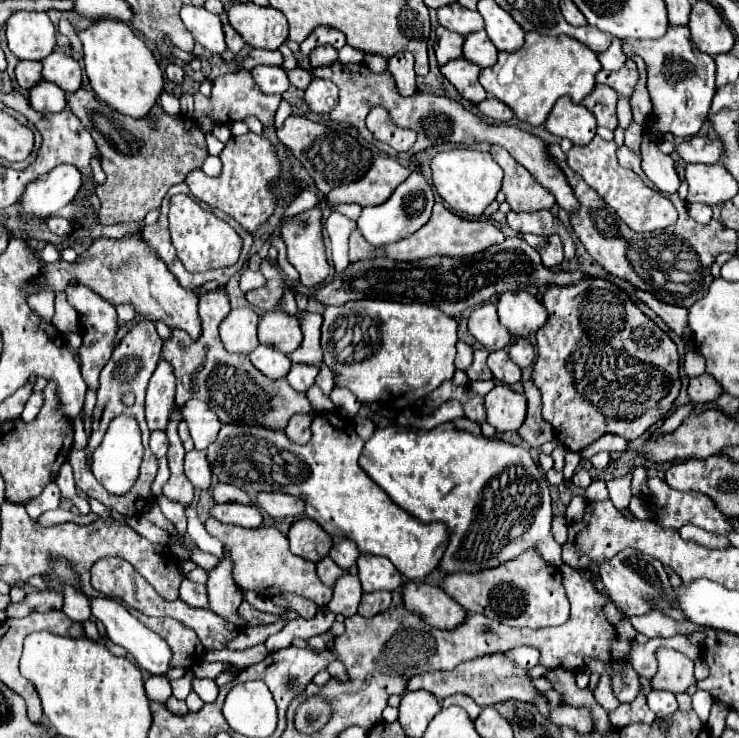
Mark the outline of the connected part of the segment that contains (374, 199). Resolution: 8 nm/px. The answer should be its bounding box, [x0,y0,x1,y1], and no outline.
[326,156,410,206]

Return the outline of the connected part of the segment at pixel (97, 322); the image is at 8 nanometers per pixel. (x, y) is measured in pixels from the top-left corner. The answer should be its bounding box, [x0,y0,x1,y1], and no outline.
[66,284,118,390]

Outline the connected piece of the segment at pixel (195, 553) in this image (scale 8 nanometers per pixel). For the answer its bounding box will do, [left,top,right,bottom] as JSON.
[192,546,218,570]

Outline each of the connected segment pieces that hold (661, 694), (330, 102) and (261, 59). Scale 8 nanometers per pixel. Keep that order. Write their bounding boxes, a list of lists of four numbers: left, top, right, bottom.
[[648,690,678,718],[304,78,338,114],[240,50,284,70]]

